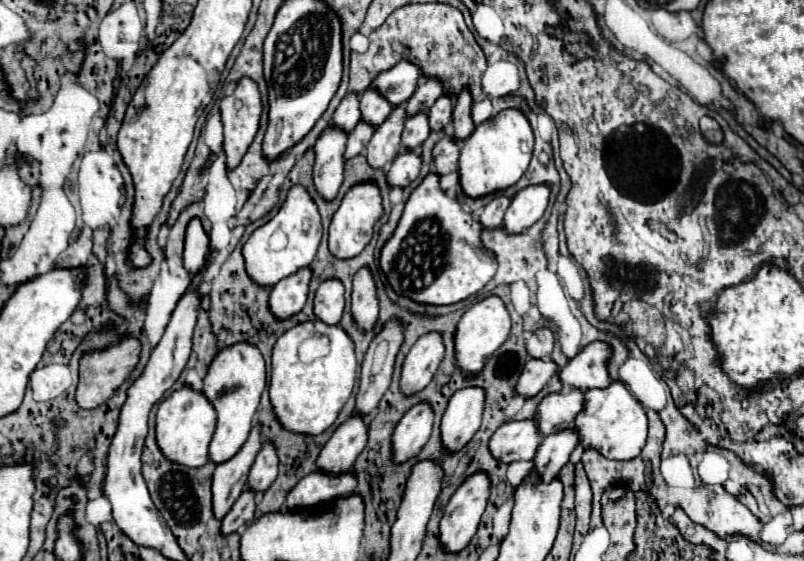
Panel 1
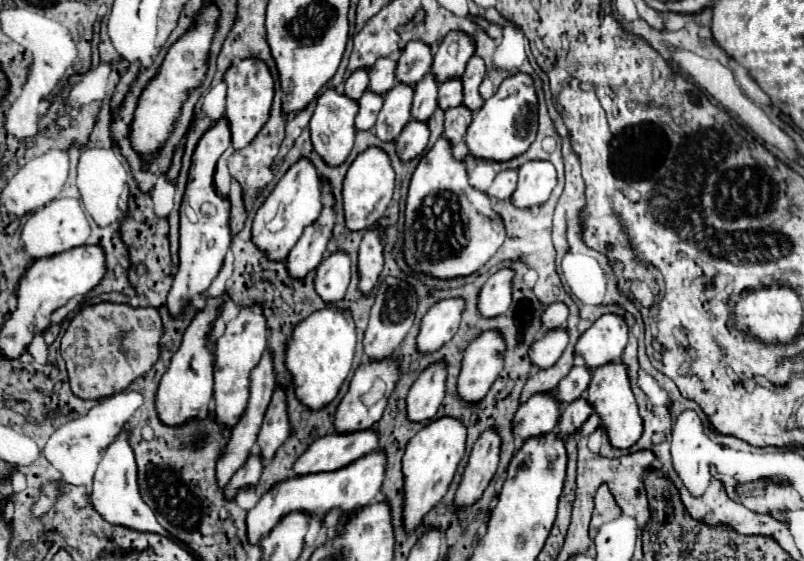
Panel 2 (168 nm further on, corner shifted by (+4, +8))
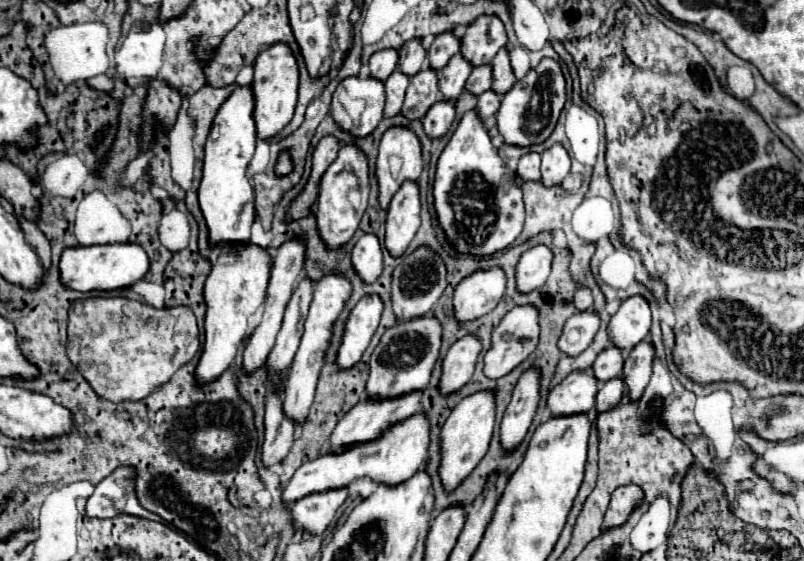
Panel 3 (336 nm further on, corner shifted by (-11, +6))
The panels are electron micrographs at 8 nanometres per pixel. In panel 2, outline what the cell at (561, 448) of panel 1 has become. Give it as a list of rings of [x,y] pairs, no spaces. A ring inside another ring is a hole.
[[[576,399],[570,405],[564,407],[562,417],[560,417],[560,425],[558,425],[558,433],[564,433],[564,437],[568,433],[574,433],[582,427],[582,423],[592,415],[592,405],[586,399]]]

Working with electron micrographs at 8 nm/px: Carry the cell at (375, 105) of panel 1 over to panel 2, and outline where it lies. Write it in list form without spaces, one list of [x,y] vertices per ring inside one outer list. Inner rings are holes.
[[[380,57],[370,69],[370,89],[376,93],[388,93],[396,85],[396,61],[390,57]]]

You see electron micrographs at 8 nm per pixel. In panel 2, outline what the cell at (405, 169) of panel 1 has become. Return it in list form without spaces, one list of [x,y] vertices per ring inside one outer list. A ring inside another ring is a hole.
[[[412,119],[400,133],[400,137],[396,139],[396,149],[402,161],[410,161],[418,155],[422,155],[422,151],[428,145],[428,137],[430,137],[430,129],[428,123],[424,121],[416,121]]]

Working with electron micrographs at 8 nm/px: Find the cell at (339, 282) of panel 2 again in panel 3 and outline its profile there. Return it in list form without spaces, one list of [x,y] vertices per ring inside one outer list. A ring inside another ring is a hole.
[[[363,235],[353,251],[351,265],[363,283],[373,283],[383,271],[383,247],[375,235]]]

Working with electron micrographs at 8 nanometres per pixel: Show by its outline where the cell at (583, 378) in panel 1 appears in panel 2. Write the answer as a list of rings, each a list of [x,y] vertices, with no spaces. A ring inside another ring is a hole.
[[[606,313],[582,333],[576,345],[576,355],[584,357],[590,369],[620,361],[622,351],[628,343],[628,325],[624,317]]]

